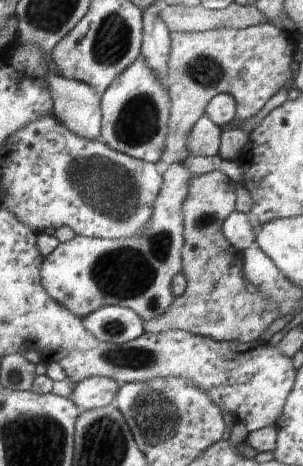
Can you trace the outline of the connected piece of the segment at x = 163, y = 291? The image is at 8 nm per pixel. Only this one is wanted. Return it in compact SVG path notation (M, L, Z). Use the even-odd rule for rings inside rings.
M172 163L162 176L162 193L155 201L151 221L142 235L126 239L100 239L75 235L70 241L59 242L58 247L48 257L43 257L42 284L52 299L64 304L68 311L75 312L83 319L105 305L132 308L142 317L145 325L171 309L175 303L172 281L182 272L182 247L184 247L182 205L188 197L188 185L196 175L190 173L181 163Z

